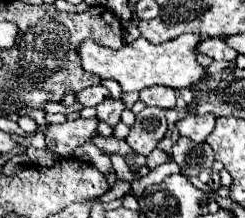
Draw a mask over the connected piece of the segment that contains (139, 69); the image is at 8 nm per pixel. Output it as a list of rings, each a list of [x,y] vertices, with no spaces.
[[[194,33],[180,35],[178,39],[170,39],[160,45],[154,45],[154,43],[146,41],[144,37],[140,37],[132,43],[124,43],[120,49],[102,47],[102,45],[86,39],[78,45],[78,57],[82,61],[84,71],[94,73],[100,79],[118,81],[122,85],[124,93],[142,91],[152,85],[164,85],[164,87],[172,87],[172,89],[178,89],[178,87],[190,89],[192,85],[204,81],[204,73],[206,73],[206,69],[196,63],[194,49],[198,43],[200,43],[200,37]]]

